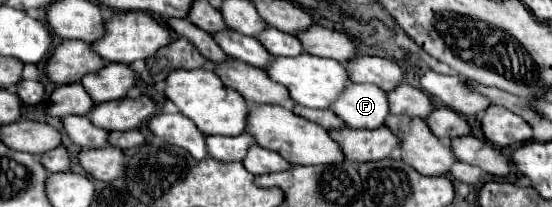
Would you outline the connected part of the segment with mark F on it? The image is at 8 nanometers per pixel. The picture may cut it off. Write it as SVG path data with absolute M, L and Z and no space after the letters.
M348 84L330 110L346 122L348 128L378 128L388 116L386 92L378 86Z

